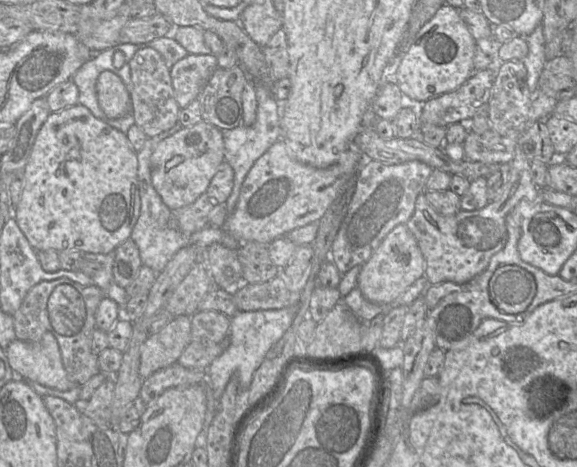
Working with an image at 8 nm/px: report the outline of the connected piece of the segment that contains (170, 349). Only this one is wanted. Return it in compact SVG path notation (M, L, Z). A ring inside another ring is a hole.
M174 317L158 332L148 336L140 349L139 373L143 379L178 361L192 340L190 317Z

